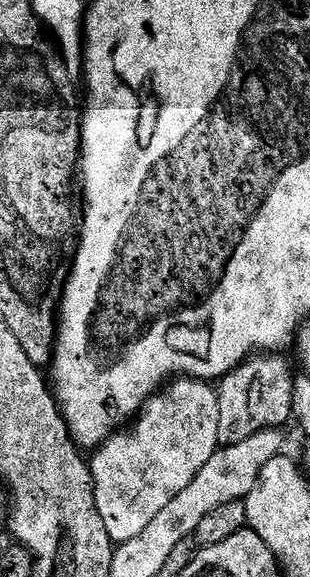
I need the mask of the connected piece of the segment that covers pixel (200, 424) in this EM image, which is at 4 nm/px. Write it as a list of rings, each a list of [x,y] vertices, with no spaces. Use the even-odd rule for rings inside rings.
[[[176,378],[164,385],[155,396],[149,398],[142,411],[127,426],[115,431],[90,456],[92,489],[96,495],[96,509],[102,514],[106,534],[117,545],[130,538],[138,538],[156,515],[166,510],[190,482],[210,462],[216,449],[221,447],[218,438],[218,398],[217,389],[203,380]]]

